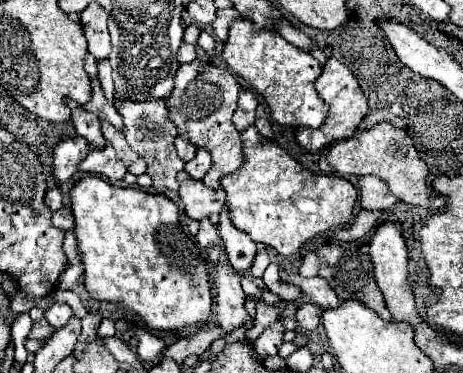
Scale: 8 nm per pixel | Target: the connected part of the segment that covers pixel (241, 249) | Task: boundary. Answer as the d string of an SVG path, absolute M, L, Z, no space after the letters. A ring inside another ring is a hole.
M227 207L221 211L221 221L219 221L219 237L225 243L225 251L227 257L233 265L235 271L243 273L251 267L253 257L257 253L257 243L243 231L239 231L231 219L229 219L229 211Z

